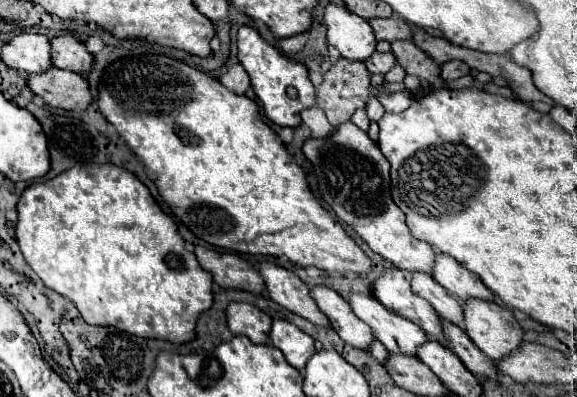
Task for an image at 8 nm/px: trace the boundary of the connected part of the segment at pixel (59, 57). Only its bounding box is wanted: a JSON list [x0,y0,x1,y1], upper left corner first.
[50,35,92,73]

